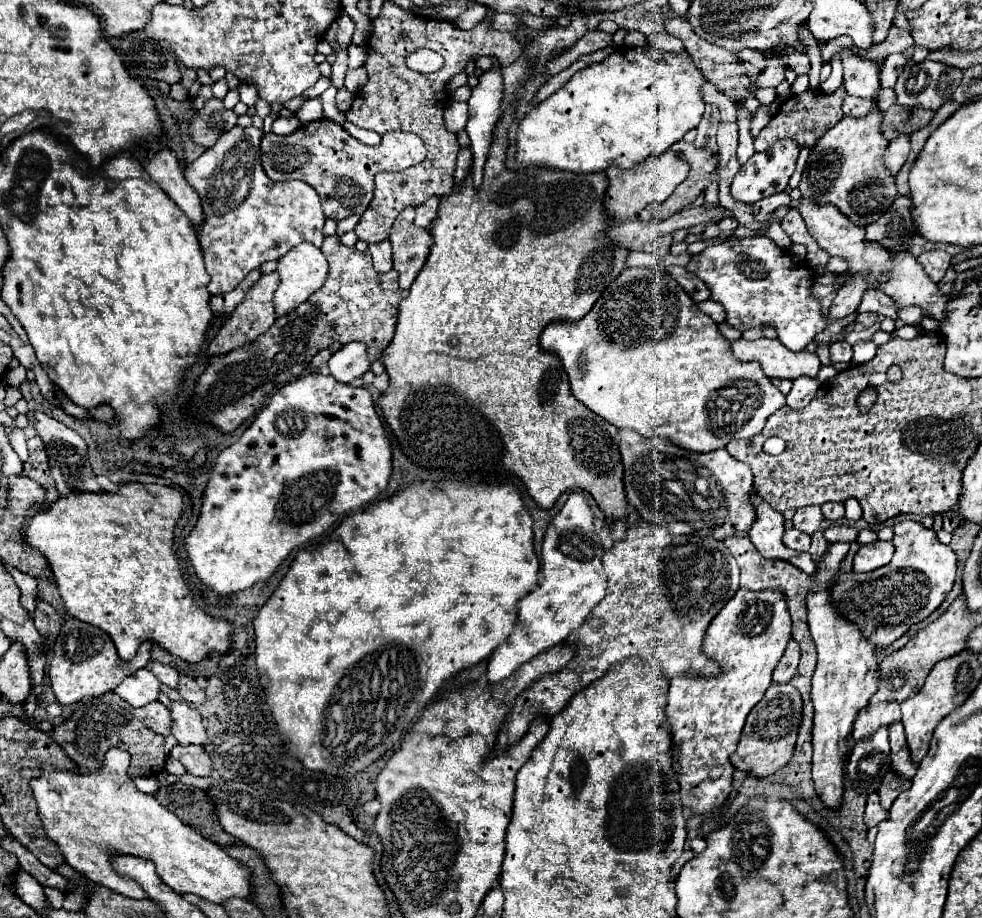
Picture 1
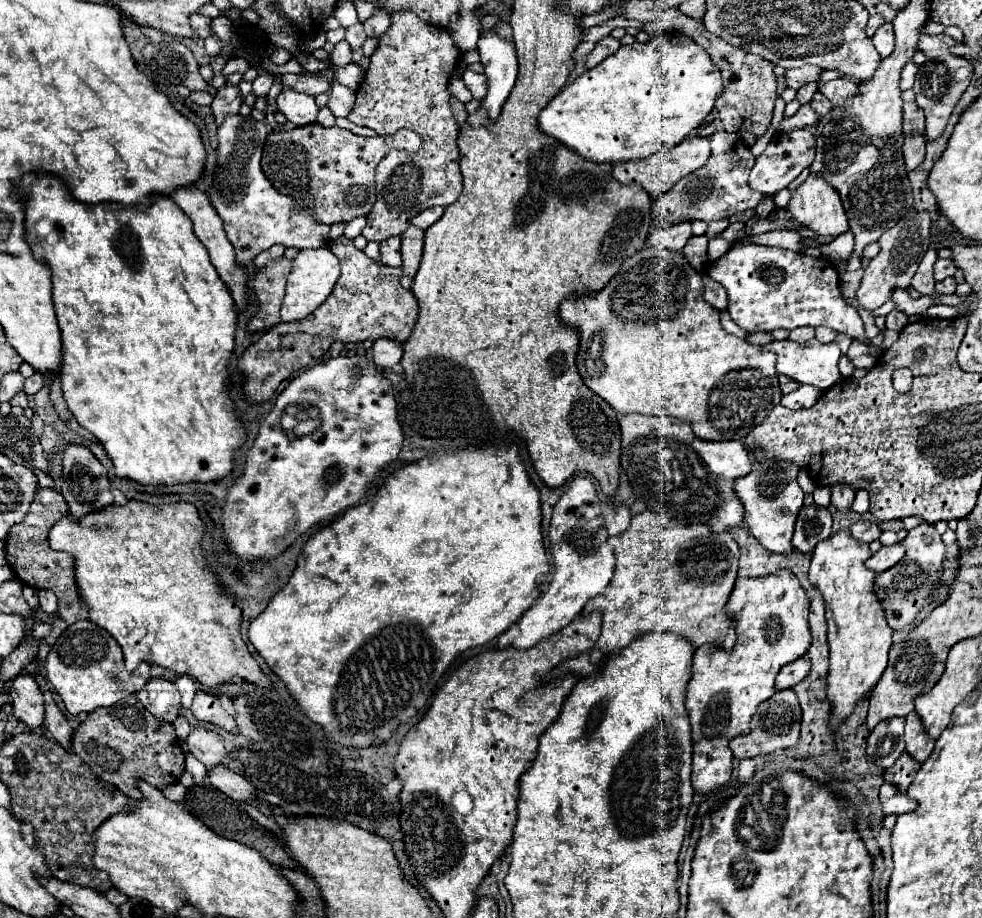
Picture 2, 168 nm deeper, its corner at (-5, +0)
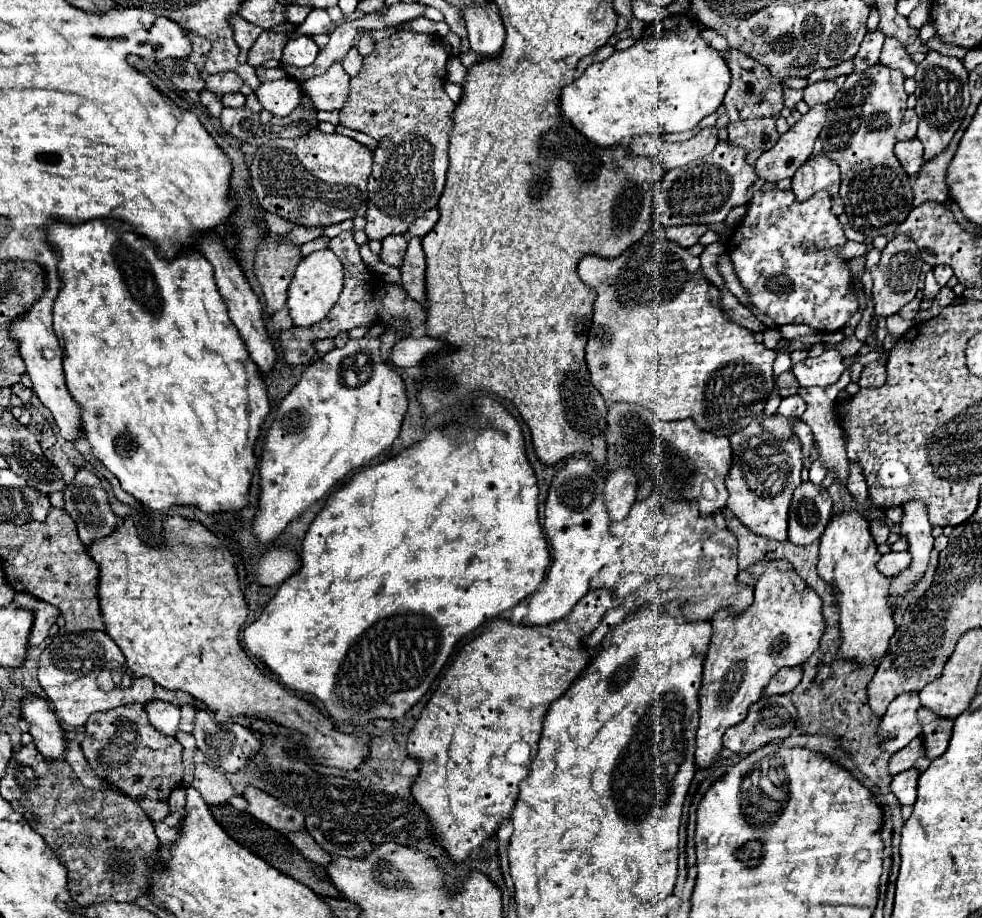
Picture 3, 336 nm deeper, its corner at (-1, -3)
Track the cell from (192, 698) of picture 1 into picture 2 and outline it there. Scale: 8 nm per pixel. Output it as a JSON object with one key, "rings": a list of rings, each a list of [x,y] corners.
{"rings":[[[198,692],[194,696],[194,702],[192,702],[192,714],[200,720],[200,722],[208,722],[208,724],[214,724],[230,734],[236,734],[236,722],[234,718],[222,708],[220,704],[220,698],[214,696],[214,694],[206,694],[206,692]]]}

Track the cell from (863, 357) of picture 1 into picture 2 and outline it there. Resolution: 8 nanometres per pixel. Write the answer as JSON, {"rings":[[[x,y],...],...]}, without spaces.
{"rings":[[[738,240],[726,256],[708,268],[708,274],[726,288],[728,312],[732,320],[748,332],[828,326],[850,338],[866,338],[862,318],[856,308],[850,308],[848,302],[842,300],[838,272],[828,260],[782,248],[744,248],[744,242]]]}

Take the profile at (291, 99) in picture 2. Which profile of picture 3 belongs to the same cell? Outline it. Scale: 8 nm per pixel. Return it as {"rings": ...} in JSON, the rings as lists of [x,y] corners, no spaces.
{"rings":[[[282,79],[262,83],[256,91],[256,97],[274,117],[288,117],[296,107],[300,107],[302,91],[294,79]]]}

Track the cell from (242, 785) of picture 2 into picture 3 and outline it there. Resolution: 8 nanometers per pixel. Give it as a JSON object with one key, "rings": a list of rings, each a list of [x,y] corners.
{"rings":[[[248,785],[244,789],[244,799],[248,803],[248,813],[264,825],[282,833],[304,829],[304,815],[298,809],[284,805],[276,797]]]}

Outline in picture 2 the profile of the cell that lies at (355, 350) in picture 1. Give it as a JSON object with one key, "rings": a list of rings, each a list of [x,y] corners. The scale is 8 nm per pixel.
{"rings":[[[380,338],[372,346],[372,360],[380,368],[392,368],[392,366],[396,366],[400,362],[402,352],[404,352],[402,342]]]}

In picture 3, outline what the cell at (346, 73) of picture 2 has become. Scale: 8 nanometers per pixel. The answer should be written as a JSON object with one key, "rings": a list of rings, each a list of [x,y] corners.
{"rings":[[[352,47],[352,49],[348,51],[348,55],[342,59],[342,67],[344,67],[344,71],[346,71],[350,77],[356,77],[356,75],[360,73],[360,67],[362,67],[362,57],[358,55],[356,47]]]}

